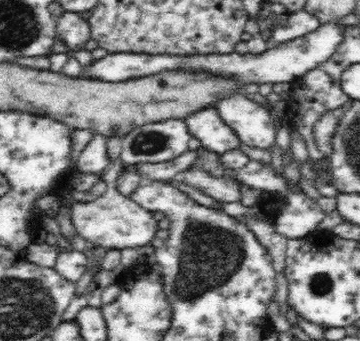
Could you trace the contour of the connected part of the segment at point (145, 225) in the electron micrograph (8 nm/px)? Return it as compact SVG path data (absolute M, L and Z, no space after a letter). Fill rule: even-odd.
M116 158L99 176L105 180L106 191L91 202L74 202L69 198L73 226L79 235L83 235L88 242L97 243L101 247L111 249L136 248L149 244L159 232L159 220L155 218L157 209L147 208L135 202L131 197L117 189L116 180L124 166Z

